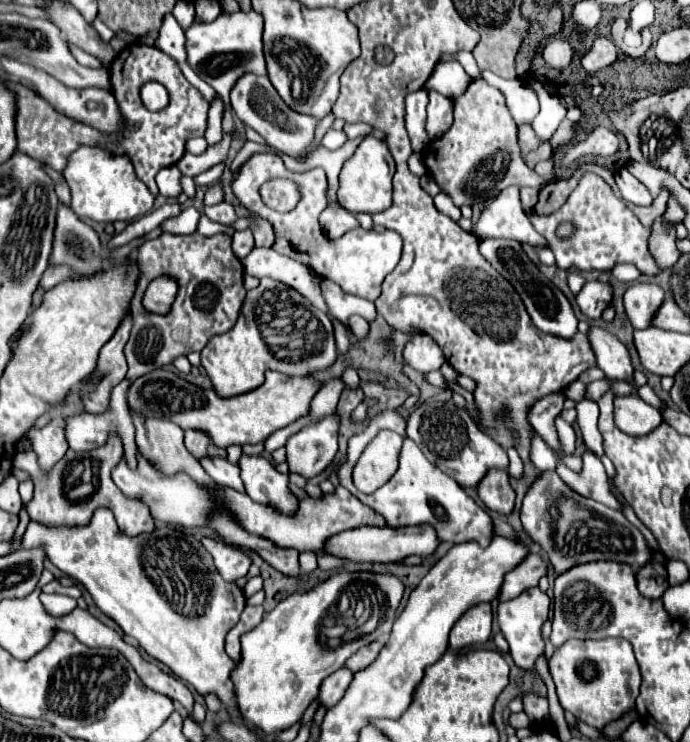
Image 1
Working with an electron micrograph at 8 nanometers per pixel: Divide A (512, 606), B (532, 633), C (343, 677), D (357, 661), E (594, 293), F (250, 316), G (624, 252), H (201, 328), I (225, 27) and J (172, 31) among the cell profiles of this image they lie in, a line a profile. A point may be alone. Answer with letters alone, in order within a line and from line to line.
A B
C
D
E
F
G
H
I
J

